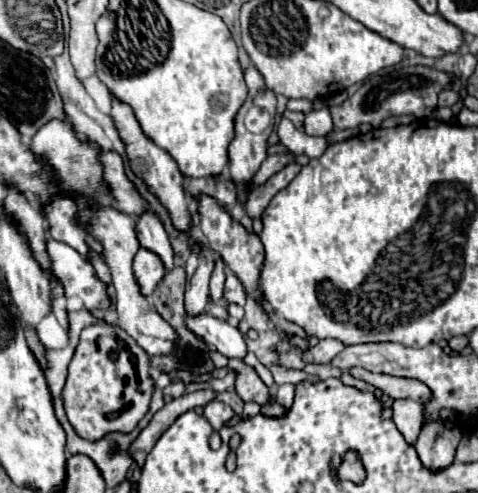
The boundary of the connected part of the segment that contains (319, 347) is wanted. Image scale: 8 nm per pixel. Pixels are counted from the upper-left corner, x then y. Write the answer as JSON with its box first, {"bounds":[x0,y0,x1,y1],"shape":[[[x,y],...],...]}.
{"bounds":[302,340,344,364],"shape":[[[320,340],[314,348],[306,348],[302,352],[302,360],[306,364],[330,364],[332,358],[336,354],[340,354],[344,350],[344,344],[340,344],[340,340]]]}

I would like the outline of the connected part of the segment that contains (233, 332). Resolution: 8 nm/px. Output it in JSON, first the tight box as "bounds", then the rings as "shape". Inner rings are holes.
{"bounds":[184,314,246,358],"shape":[[[196,314],[184,316],[184,322],[188,330],[192,330],[196,336],[204,338],[204,342],[212,344],[218,352],[222,352],[228,358],[244,358],[246,344],[236,326],[232,326],[228,320],[214,318],[212,314]]]}

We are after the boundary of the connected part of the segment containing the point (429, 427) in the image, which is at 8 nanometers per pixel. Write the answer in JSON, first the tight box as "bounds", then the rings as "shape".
{"bounds":[416,422,462,472],"shape":[[[456,422],[426,424],[416,442],[420,462],[432,472],[448,468],[456,458],[456,446],[460,440],[462,434]]]}

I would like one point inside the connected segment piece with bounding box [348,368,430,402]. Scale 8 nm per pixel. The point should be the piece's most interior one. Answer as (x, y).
(395, 387)

